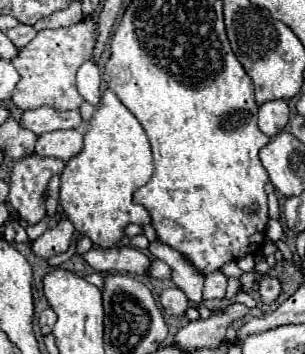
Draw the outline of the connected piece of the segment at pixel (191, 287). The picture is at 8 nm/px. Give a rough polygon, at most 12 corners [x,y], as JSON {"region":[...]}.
{"region":[[152,241],[150,255],[172,267],[172,281],[202,303],[204,275],[180,251]]}

